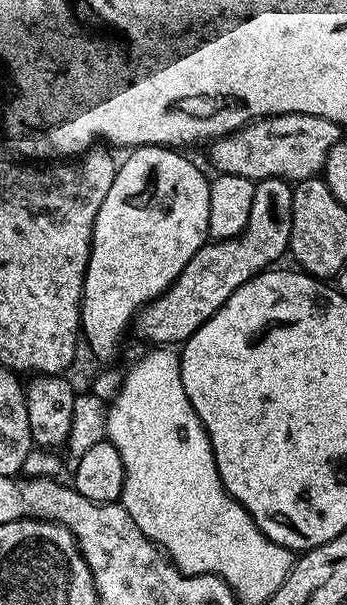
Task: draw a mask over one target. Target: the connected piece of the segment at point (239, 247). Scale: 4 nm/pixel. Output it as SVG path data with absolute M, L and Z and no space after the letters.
M279 177L257 182L252 195L252 211L248 215L248 223L244 231L236 237L207 240L206 244L200 247L200 251L192 255L188 267L180 271L178 278L155 301L150 301L143 309L138 310L132 322L132 333L138 336L136 338L146 343L151 341L149 344L154 347L170 347L175 344L173 341L186 342L201 325L208 323L208 319L212 319L212 315L216 315L216 311L220 311L220 307L224 307L232 291L248 283L248 279L252 279L258 273L277 266L281 262L278 260L282 256L284 258L287 256L290 247L293 194L294 185Z

